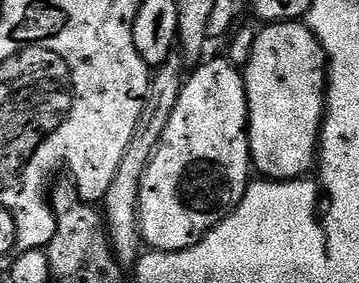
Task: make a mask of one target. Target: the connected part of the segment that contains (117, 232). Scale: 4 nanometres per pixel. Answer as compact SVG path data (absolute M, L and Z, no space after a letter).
M173 52L165 60L165 64L154 67L147 99L141 112L141 120L133 132L133 140L129 140L129 148L125 148L125 156L121 160L121 168L117 168L117 176L109 188L105 199L105 221L107 232L111 236L111 248L116 258L124 267L134 267L141 257L141 235L139 232L139 185L141 176L145 176L145 168L165 132L165 124L169 124L169 116L173 116L173 108L177 108L177 100L183 91L185 81L185 62L178 53Z

